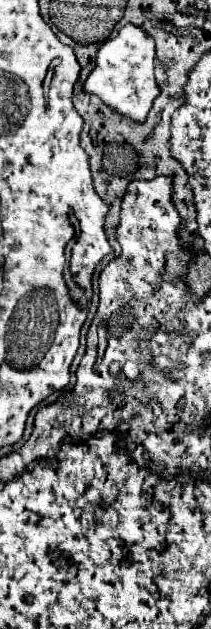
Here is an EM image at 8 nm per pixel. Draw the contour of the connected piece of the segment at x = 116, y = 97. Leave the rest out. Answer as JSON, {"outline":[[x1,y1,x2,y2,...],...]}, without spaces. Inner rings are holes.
{"outline":[[134,24,124,26,116,38,100,46,96,68,86,78,84,92,96,94,98,98,102,98,106,106,114,108,116,112,136,122,144,122,152,108,154,98,160,94,160,88,154,78,154,56,156,56,154,40]]}

